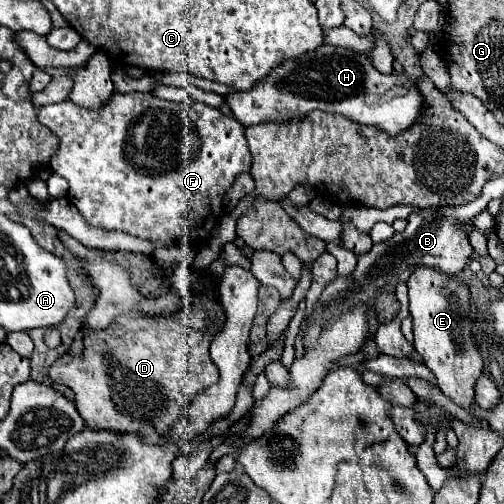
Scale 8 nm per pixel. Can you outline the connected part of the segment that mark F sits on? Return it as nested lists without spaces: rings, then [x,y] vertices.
[[[114,91],[98,109],[82,107],[70,99],[40,107],[38,121],[60,139],[60,149],[50,167],[70,183],[70,201],[74,201],[86,223],[148,239],[154,249],[182,241],[188,231],[192,231],[192,245],[204,245],[224,217],[224,195],[240,173],[250,171],[252,157],[244,139],[244,125],[194,99],[176,103],[152,93]]]

